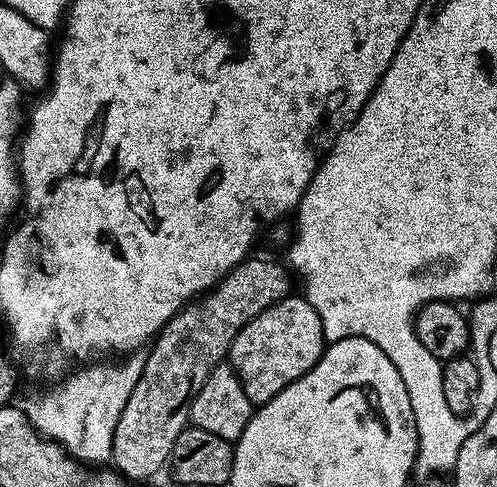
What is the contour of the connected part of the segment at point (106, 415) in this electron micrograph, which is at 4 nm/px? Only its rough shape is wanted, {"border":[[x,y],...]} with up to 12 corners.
{"border":[[146,353],[72,369],[25,406],[80,463],[110,463]]}

